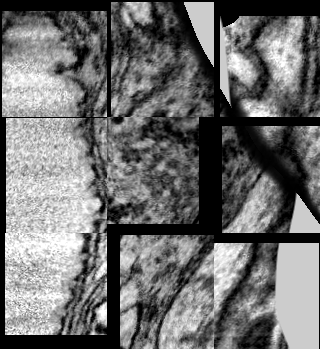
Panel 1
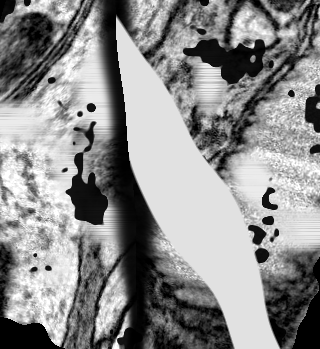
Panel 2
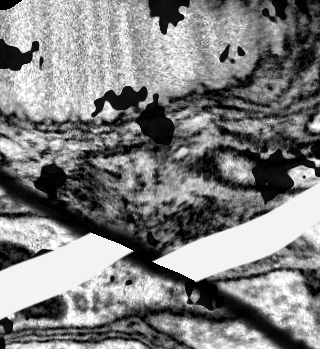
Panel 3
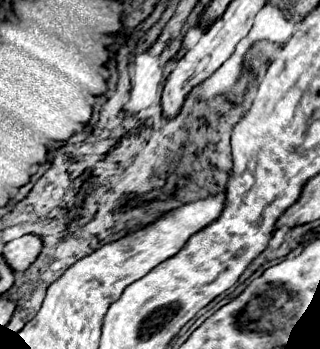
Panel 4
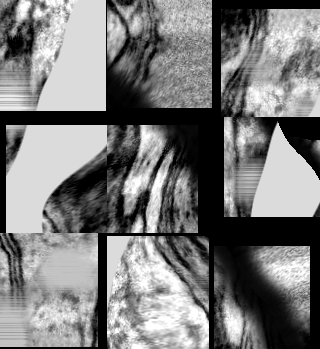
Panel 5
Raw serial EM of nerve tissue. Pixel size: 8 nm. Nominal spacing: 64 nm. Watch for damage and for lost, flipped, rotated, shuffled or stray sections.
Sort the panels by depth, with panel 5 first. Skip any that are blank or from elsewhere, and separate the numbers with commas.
5, 2, 4, 3, 1

